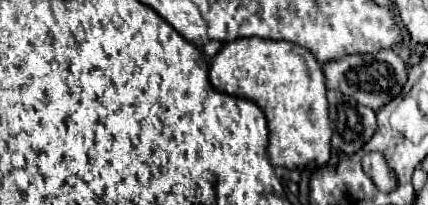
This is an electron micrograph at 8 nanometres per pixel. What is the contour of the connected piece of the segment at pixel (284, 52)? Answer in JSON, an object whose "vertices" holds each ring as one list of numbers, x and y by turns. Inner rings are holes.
{"vertices":[[239,38,223,44,223,48,211,58,209,80,215,90,235,98,251,100,263,110,269,128,267,156,273,166,303,170,303,168,325,166,329,162,331,128,329,128,329,112,327,112,327,98,325,98,325,78,321,72,321,64,315,60,315,56,309,50,285,40,275,42,263,38]]}

